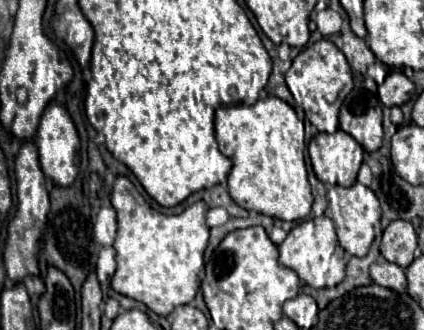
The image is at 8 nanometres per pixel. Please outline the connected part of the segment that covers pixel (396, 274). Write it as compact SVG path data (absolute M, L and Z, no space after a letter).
M378 260L370 268L370 276L382 288L390 288L394 292L404 292L406 290L404 268L400 268L398 264L392 264L392 262L386 262L386 260Z

